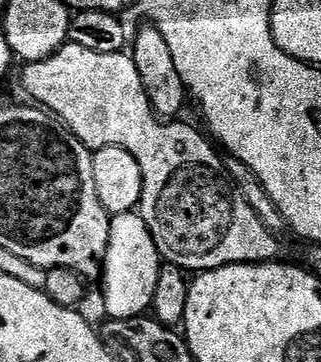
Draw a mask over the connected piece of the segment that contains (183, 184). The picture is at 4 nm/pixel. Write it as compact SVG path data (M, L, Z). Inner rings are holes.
M69 42L54 56L26 63L22 68L25 69L21 72L21 88L34 105L52 112L89 149L122 148L139 162L145 187L139 215L168 263L186 273L200 274L228 264L264 264L278 259L278 237L260 221L233 184L222 157L213 153L210 137L189 124L166 122L154 112L132 55L125 52L95 54L95 50L83 50L83 46Z

